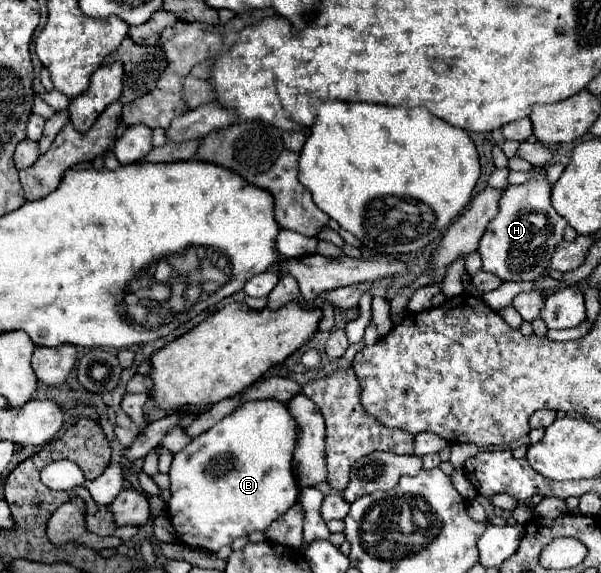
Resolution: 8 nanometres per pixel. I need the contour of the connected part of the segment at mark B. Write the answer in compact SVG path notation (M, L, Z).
M252 400L238 406L210 430L196 436L186 450L174 454L170 466L170 524L184 544L218 552L232 540L266 530L298 500L292 470L296 424L286 404Z

